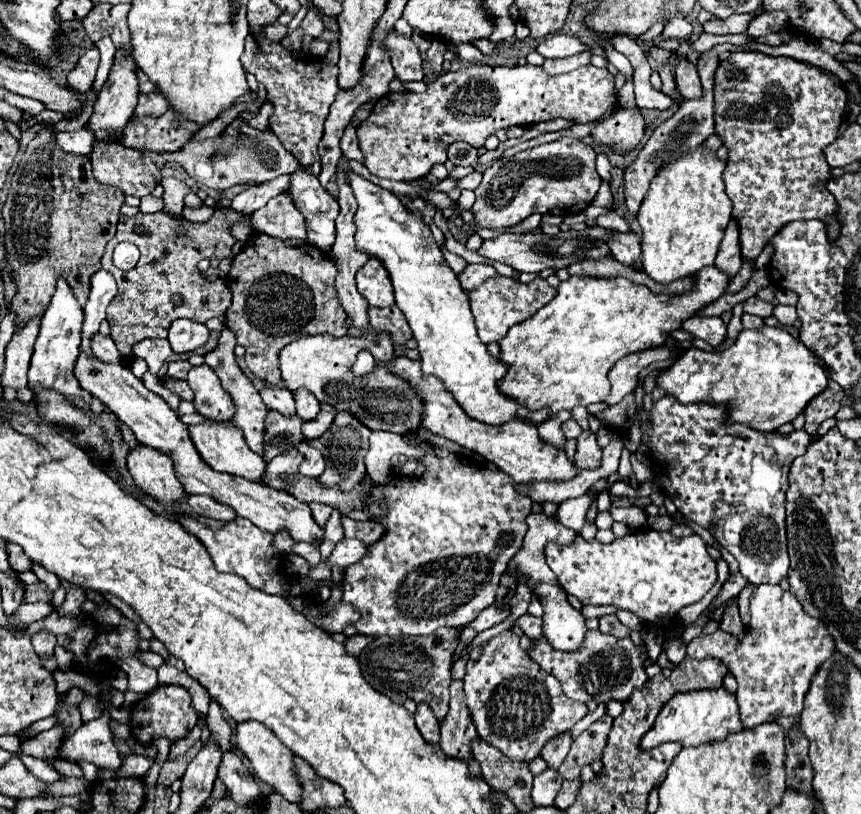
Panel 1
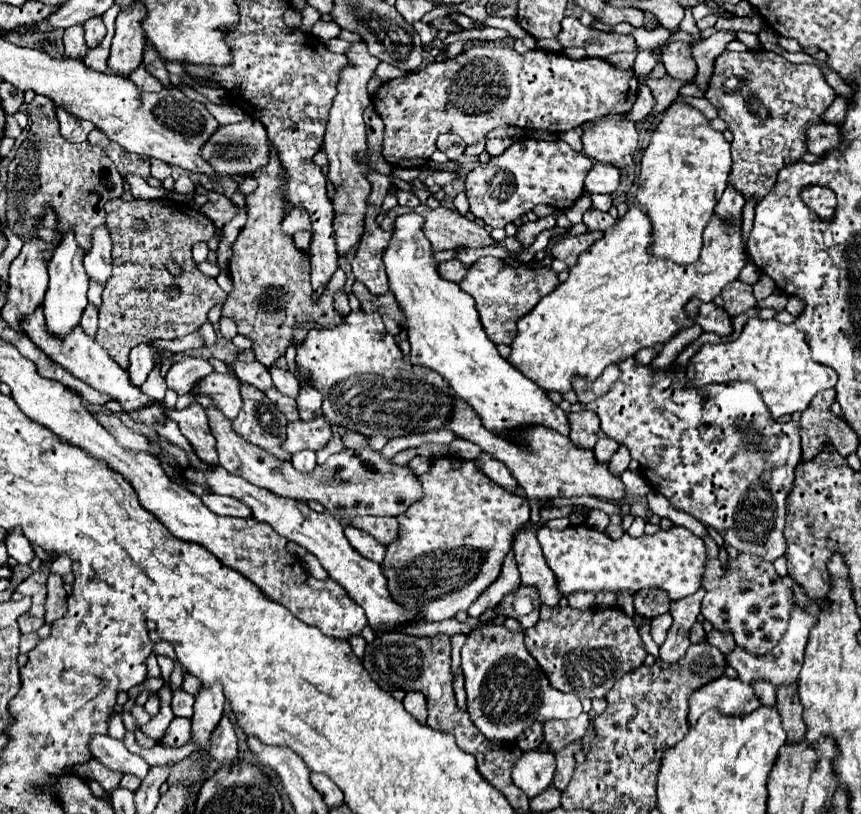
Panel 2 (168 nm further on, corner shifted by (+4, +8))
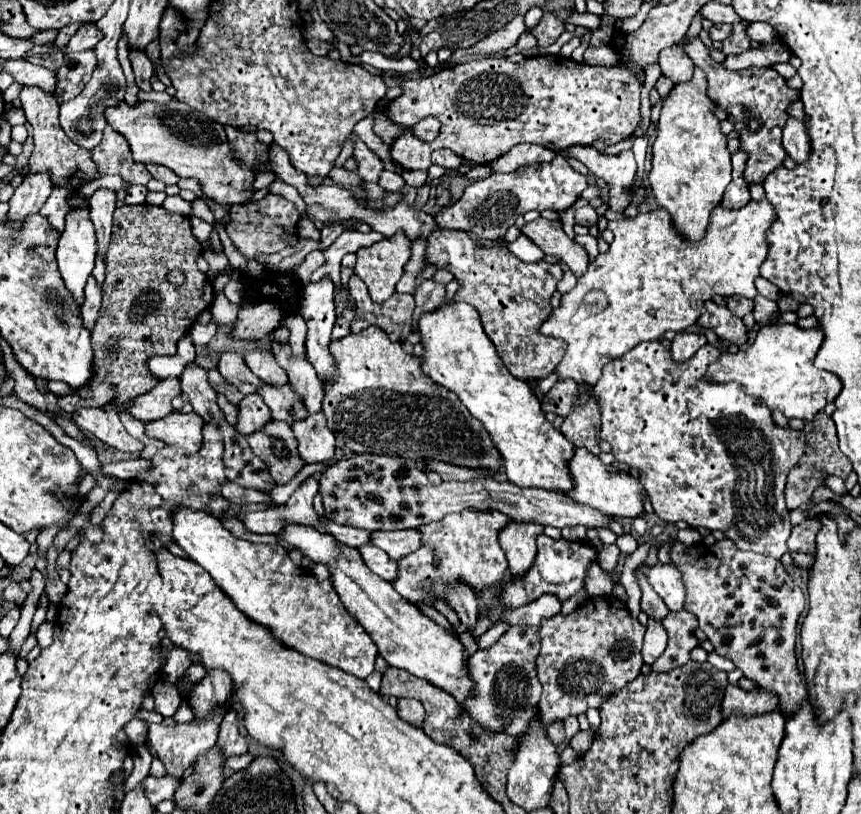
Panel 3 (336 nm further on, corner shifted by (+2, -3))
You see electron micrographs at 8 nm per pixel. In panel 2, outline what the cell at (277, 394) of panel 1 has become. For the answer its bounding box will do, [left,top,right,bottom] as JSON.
[233,362,275,392]

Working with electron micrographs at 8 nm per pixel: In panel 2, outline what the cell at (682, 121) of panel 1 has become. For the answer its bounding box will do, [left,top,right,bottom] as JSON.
[691,32,735,90]

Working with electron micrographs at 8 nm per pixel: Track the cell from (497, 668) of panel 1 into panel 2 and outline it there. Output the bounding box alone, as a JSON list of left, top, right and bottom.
[461,626,581,742]

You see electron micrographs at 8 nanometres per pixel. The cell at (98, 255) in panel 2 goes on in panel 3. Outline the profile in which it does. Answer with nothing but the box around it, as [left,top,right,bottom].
[89,189,115,251]

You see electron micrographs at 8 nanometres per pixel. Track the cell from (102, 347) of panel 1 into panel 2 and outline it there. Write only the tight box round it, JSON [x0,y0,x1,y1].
[79,304,97,338]

